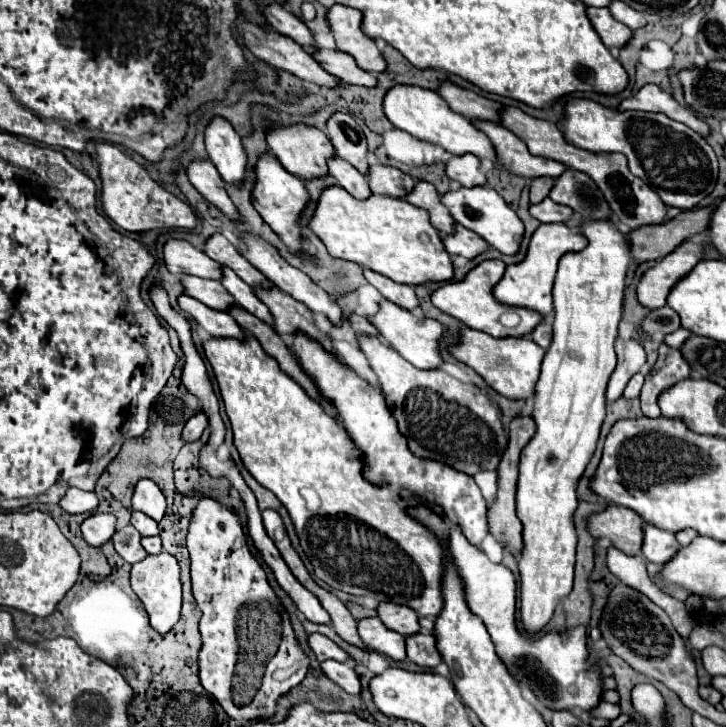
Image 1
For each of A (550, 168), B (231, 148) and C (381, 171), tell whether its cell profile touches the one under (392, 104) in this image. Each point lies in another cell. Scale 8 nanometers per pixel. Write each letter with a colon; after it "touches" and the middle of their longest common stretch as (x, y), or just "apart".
A: touches (489, 140)
B: apart
C: apart

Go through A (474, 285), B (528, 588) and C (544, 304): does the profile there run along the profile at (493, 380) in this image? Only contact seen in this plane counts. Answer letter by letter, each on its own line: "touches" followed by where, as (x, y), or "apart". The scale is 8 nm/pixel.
A: touches (494, 336)
B: touches (538, 376)
C: apart

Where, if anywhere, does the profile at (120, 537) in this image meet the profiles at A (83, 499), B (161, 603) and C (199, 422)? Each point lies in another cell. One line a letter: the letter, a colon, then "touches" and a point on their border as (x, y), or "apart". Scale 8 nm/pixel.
A: apart
B: touches (140, 560)
C: apart

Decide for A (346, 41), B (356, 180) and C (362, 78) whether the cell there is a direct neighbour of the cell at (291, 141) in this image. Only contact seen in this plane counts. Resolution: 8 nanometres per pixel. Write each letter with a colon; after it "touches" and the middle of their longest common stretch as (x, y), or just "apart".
A: apart
B: touches (327, 165)
C: apart

